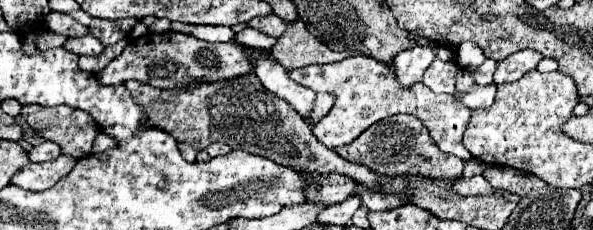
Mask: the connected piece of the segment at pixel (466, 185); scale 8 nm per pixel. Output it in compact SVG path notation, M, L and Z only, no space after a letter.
M473 176L473 178L459 178L457 184L455 184L455 190L459 194L465 194L465 196L489 196L489 194L501 194L503 198L509 200L509 192L497 192L493 188L489 188L489 182L483 180L483 176Z

